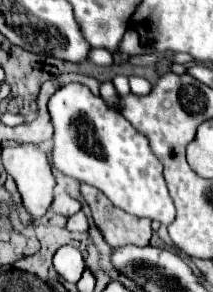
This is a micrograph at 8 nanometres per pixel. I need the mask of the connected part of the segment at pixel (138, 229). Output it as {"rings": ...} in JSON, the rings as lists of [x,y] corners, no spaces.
{"rings":[[[81,185],[81,193],[91,207],[93,219],[111,247],[137,245],[145,247],[151,239],[151,221],[145,217],[133,217],[117,209],[103,191],[93,185]]]}

